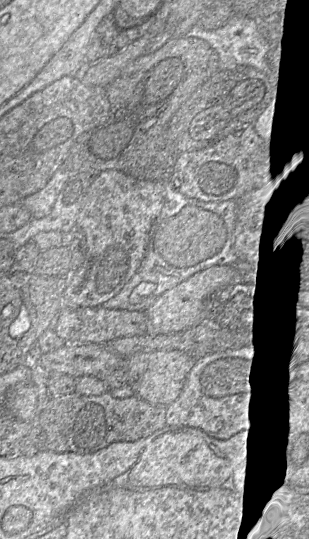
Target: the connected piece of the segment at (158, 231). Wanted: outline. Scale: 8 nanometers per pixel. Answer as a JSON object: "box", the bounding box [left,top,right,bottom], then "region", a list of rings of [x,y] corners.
{"box":[102,180,240,312],"region":[[[169,180],[157,182],[164,185],[164,206],[151,225],[147,254],[137,273],[124,288],[102,304],[105,308],[145,312],[160,294],[199,270],[197,264],[213,257],[223,248],[232,248],[234,207],[240,195],[237,183],[232,182],[222,188],[215,200],[203,202],[186,197]]]}

